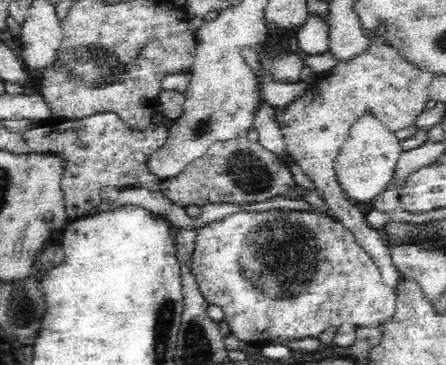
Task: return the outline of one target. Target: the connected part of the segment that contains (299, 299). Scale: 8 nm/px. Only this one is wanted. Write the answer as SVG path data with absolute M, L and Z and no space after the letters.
M243 210L206 223L196 231L193 272L198 288L209 304L217 303L223 308L224 321L239 341L262 345L273 337L317 338L330 325L349 322L377 326L394 312L394 289L383 282L381 266L373 252L332 213Z

